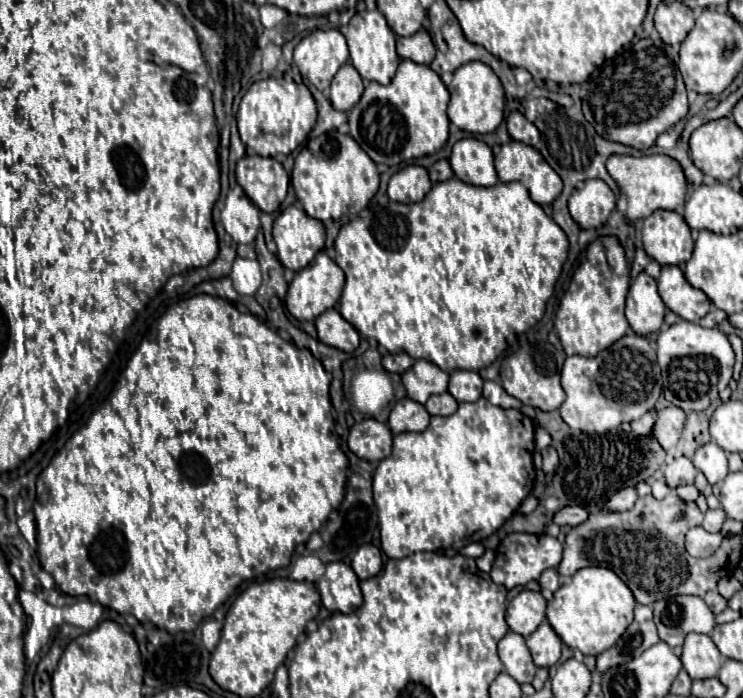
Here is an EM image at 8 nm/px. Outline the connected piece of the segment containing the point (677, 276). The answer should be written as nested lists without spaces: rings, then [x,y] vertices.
[[[678,266],[662,268],[662,276],[658,278],[658,292],[664,304],[684,320],[698,322],[710,310],[708,296],[702,290],[690,286]]]

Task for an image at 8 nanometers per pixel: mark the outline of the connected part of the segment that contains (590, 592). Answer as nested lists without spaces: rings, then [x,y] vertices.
[[[588,566],[584,570],[576,570],[570,582],[554,592],[554,600],[548,602],[546,618],[566,646],[580,650],[582,654],[598,656],[600,652],[612,648],[626,632],[634,618],[634,606],[636,600],[632,590],[612,570]]]

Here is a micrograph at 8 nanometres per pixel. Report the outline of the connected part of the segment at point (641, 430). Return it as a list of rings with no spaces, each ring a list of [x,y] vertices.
[[[648,410],[648,414],[644,414],[640,420],[632,422],[632,432],[634,432],[636,436],[640,436],[640,438],[646,438],[646,436],[652,432],[652,428],[654,428],[656,418],[658,418],[656,410]]]

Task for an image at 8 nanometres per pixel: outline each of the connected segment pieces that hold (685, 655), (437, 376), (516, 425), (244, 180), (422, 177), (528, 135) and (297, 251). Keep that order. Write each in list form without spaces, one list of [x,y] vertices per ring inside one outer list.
[[[688,634],[680,660],[692,680],[704,680],[718,676],[726,658],[718,652],[708,634]]]
[[[416,360],[412,370],[402,374],[402,384],[408,398],[424,404],[432,394],[442,394],[448,390],[448,372],[440,370],[434,362]]]
[[[480,398],[476,402],[460,402],[458,410],[452,416],[432,416],[430,426],[424,432],[404,432],[394,436],[394,446],[392,454],[384,460],[380,460],[376,472],[374,472],[374,502],[376,502],[376,512],[380,520],[380,540],[382,540],[382,550],[388,558],[404,558],[414,552],[424,552],[424,550],[434,550],[440,546],[452,546],[454,550],[462,548],[464,544],[470,542],[480,542],[494,534],[522,504],[522,500],[532,492],[532,482],[534,482],[534,464],[532,464],[532,450],[534,450],[534,422],[532,418],[524,416],[520,410],[514,408],[500,408],[488,402],[486,398]]]
[[[244,156],[236,166],[236,180],[262,212],[276,212],[286,198],[288,174],[276,158]]]
[[[404,166],[388,182],[388,196],[396,202],[420,202],[424,194],[432,188],[426,168],[422,166]]]
[[[518,110],[510,112],[508,118],[506,118],[506,122],[508,122],[508,134],[514,140],[524,142],[524,144],[530,144],[530,146],[536,146],[536,142],[540,140],[538,128],[524,114],[520,114]]]
[[[294,204],[282,210],[274,222],[274,242],[278,246],[276,254],[282,266],[294,272],[312,262],[316,252],[324,248],[324,240],[324,224],[316,218],[308,218],[308,214]]]

